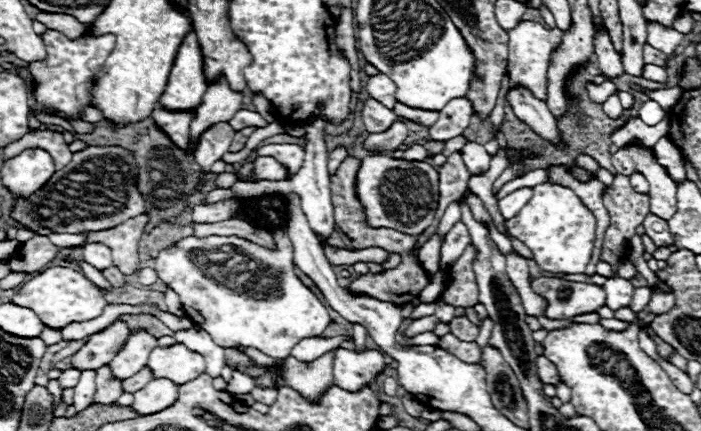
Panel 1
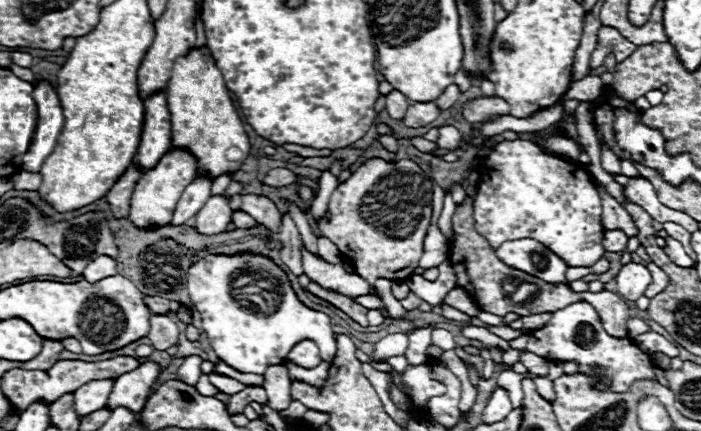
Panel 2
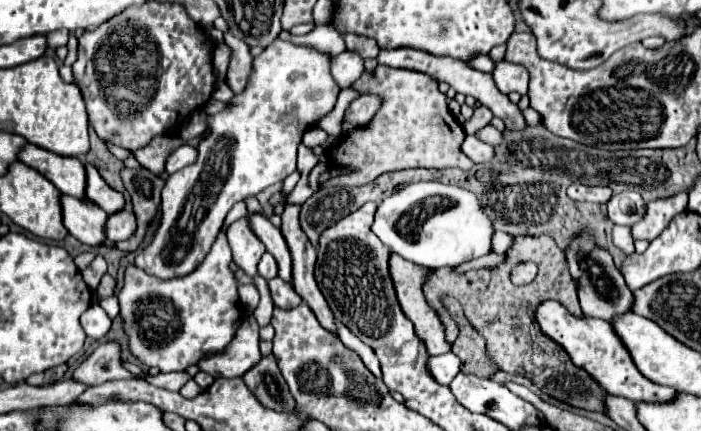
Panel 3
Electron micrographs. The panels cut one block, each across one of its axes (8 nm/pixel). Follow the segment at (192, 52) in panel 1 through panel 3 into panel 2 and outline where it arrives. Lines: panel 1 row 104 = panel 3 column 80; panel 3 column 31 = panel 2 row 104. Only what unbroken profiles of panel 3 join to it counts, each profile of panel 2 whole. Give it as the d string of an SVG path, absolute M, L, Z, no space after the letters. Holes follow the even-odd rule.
M154 94L144 102L144 126L142 140L138 144L138 154L134 154L134 164L148 170L158 164L158 160L168 152L172 144L170 132L170 112L166 104L166 94Z

